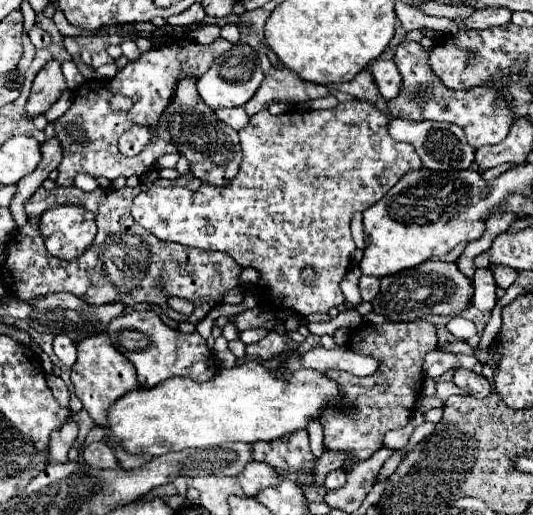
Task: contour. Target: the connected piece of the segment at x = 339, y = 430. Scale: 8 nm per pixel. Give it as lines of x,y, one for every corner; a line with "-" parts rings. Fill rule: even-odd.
410,321
410,323
362,323
350,333
350,347
356,353
370,355
380,361
378,371
365,377
354,376
348,372
329,370
326,375
338,383
342,407
326,407
322,411
324,425
324,449
332,453
344,453
348,459
344,461
344,471
352,465
370,459
380,447
384,447
384,435
388,431
406,427
410,413
420,397
420,387
424,381
422,365
424,355
434,351
438,345
436,327
430,321

